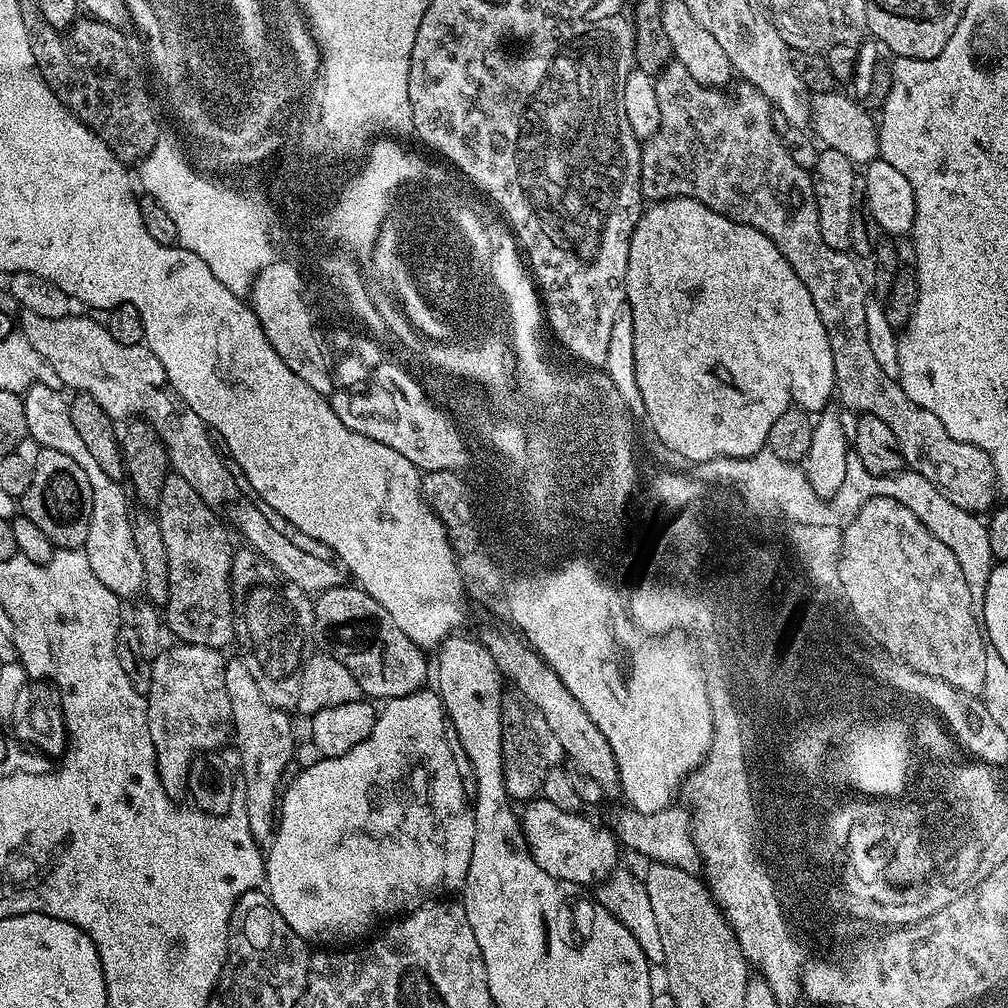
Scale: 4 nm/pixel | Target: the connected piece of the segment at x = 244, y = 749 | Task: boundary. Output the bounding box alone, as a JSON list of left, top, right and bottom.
[224,658,297,846]

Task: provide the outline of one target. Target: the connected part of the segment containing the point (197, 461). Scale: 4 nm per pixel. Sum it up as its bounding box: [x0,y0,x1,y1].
[18,311,237,505]

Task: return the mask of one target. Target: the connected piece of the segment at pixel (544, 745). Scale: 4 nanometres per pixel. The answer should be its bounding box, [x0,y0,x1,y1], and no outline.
[500,698,565,802]

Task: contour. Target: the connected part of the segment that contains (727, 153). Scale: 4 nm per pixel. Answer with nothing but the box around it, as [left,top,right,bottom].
[640,62,998,513]

